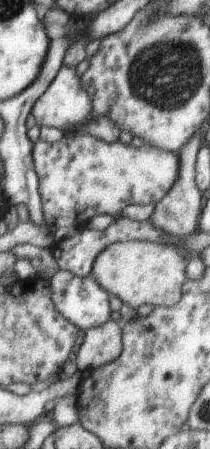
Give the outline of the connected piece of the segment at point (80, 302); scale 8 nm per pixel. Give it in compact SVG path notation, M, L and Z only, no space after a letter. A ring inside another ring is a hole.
M59 269L49 279L49 286L56 311L68 323L72 323L76 329L94 329L110 319L112 310L110 309L109 293L106 293L104 289L100 289L100 285L94 281L91 275L78 277L70 271Z

